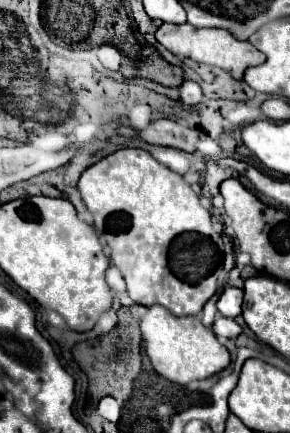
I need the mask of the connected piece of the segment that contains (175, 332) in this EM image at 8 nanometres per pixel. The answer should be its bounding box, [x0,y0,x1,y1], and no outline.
[140,305,230,385]

